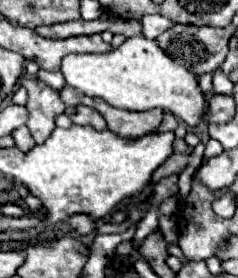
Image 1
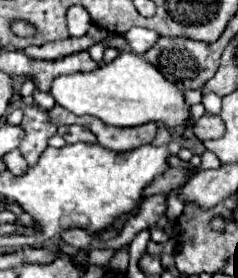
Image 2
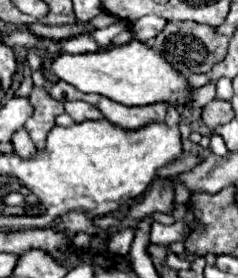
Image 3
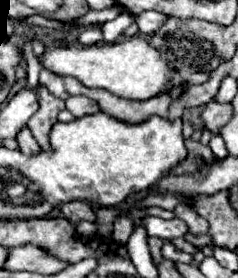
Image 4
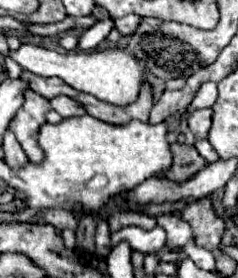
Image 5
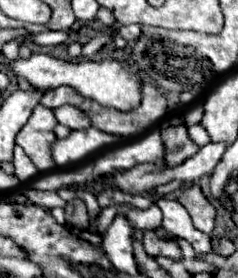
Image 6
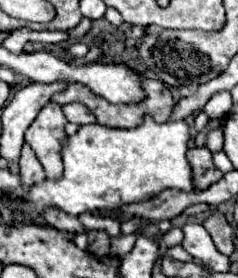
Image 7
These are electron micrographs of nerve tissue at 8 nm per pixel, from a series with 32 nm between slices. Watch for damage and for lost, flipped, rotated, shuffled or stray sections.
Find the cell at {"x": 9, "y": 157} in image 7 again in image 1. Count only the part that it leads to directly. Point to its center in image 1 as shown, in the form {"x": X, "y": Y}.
{"x": 10, "y": 119}

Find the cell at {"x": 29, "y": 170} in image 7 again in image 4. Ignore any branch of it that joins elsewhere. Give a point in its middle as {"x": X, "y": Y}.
{"x": 28, "y": 146}

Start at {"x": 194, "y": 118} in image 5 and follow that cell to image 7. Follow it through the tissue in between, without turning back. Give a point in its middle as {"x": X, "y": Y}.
{"x": 215, "y": 142}

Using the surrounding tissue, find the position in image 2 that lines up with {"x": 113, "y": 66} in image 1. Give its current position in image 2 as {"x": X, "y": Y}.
{"x": 106, "y": 83}

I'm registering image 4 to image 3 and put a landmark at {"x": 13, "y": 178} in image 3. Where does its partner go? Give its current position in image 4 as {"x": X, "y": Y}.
{"x": 14, "y": 169}

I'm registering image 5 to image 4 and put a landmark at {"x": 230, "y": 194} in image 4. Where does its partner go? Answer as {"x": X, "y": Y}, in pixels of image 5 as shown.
{"x": 217, "y": 195}

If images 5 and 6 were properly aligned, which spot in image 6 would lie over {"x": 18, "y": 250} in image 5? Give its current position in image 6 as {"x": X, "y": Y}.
{"x": 4, "y": 230}

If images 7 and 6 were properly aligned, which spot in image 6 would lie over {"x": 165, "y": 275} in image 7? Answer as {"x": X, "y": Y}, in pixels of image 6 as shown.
{"x": 146, "y": 253}

